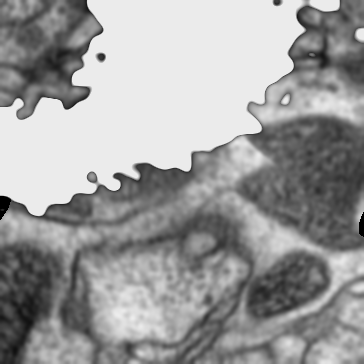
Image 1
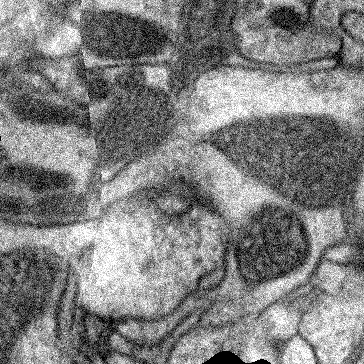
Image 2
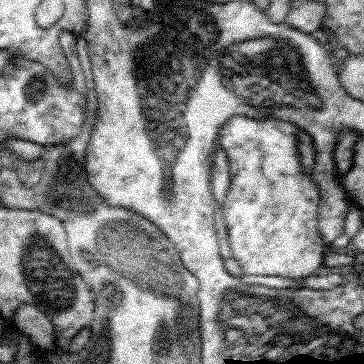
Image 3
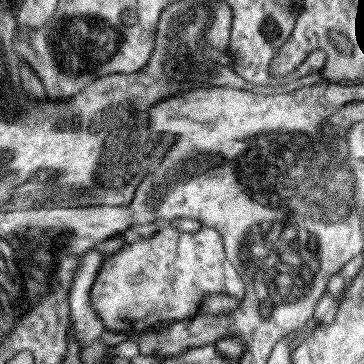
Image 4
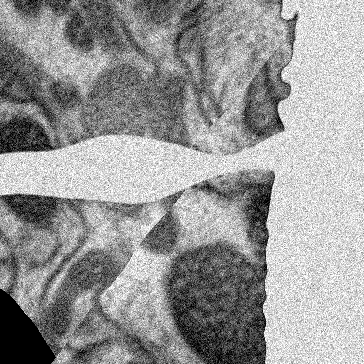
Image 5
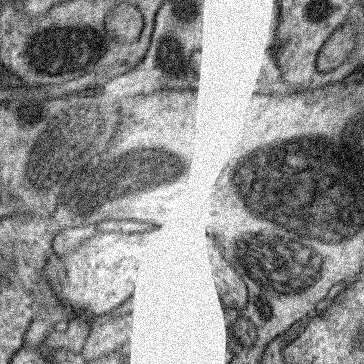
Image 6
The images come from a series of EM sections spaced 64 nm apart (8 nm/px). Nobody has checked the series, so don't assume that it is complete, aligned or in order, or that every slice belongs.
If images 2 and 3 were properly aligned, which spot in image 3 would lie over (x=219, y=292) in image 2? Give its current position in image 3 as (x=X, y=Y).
(x=319, y=137)

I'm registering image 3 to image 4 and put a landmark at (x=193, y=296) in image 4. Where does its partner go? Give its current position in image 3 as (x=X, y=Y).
(x=295, y=191)

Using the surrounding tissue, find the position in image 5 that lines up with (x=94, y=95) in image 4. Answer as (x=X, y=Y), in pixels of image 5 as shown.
(x=70, y=136)

